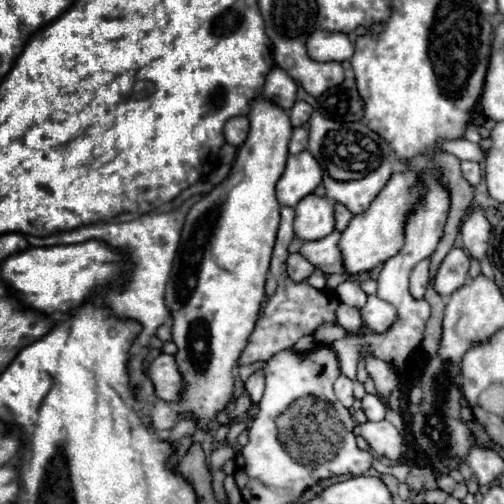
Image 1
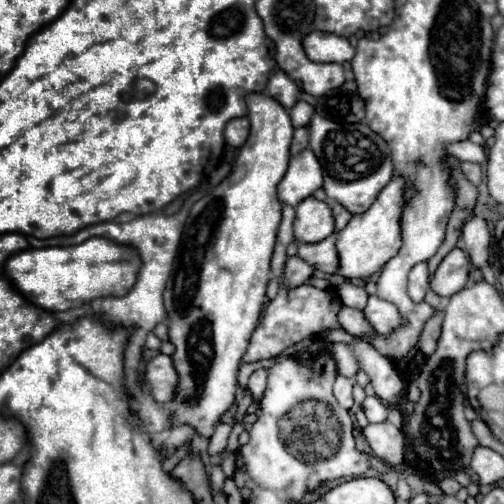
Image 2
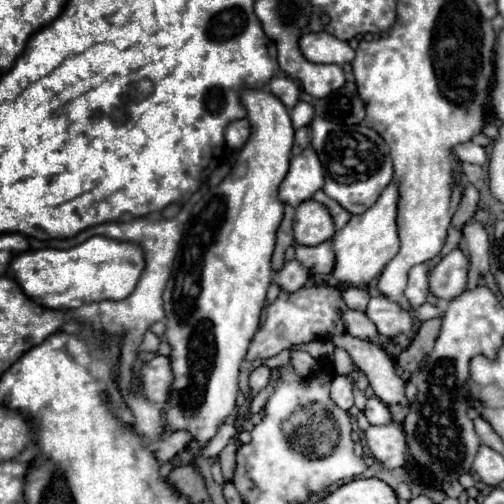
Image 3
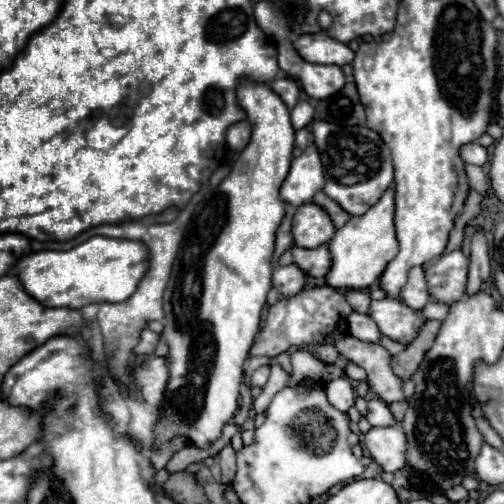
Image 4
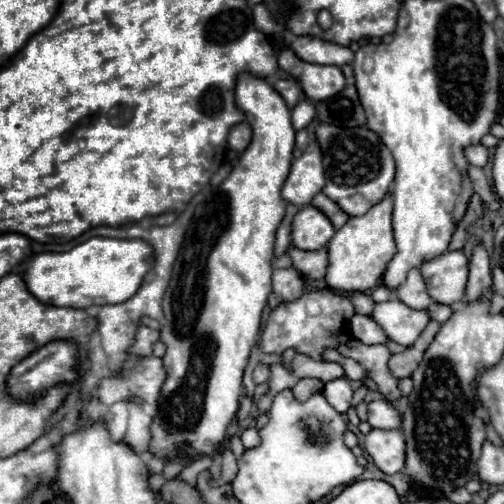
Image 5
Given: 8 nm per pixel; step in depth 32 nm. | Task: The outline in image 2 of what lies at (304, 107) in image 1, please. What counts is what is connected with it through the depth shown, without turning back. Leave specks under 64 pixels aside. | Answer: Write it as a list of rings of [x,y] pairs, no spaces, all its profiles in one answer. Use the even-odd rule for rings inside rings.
[[[298,102],[292,110],[290,110],[290,118],[292,118],[292,126],[294,128],[300,128],[300,126],[306,126],[310,122],[314,114],[314,108],[308,104],[308,102]]]

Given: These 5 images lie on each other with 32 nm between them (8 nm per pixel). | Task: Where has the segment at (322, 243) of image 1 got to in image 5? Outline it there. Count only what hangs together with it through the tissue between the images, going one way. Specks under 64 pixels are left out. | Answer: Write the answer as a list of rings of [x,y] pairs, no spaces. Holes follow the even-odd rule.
[[[290,248],[288,250],[290,258],[292,258],[292,266],[306,278],[310,280],[320,280],[326,274],[328,268],[328,252],[326,248],[320,248],[316,252],[308,252],[308,250],[300,250],[300,248]]]

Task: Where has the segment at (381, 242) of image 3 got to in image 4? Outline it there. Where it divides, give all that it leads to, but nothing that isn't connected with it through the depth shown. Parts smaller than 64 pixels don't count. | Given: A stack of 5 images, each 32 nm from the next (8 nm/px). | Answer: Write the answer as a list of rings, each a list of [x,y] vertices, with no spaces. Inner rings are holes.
[[[390,186],[384,196],[362,216],[352,216],[346,226],[336,230],[334,238],[330,240],[330,252],[332,252],[332,268],[326,274],[326,284],[336,290],[364,290],[372,286],[384,272],[386,264],[396,256],[398,252],[398,240],[396,240],[396,228],[394,228],[394,198],[396,192]]]

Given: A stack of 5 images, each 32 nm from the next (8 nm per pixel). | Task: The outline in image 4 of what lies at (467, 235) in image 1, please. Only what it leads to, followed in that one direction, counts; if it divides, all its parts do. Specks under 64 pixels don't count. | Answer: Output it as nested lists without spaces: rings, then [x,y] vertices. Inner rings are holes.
[[[472,230],[470,234],[470,272],[468,272],[468,294],[474,294],[490,280],[490,260],[488,242],[484,232]]]

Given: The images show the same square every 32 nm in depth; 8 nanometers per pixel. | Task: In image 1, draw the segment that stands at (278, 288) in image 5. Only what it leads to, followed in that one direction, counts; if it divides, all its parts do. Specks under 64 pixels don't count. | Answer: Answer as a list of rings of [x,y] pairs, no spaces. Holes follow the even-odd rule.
[[[294,252],[288,256],[288,276],[296,282],[302,282],[306,280],[312,272],[316,270],[314,264],[310,264],[300,252]]]

